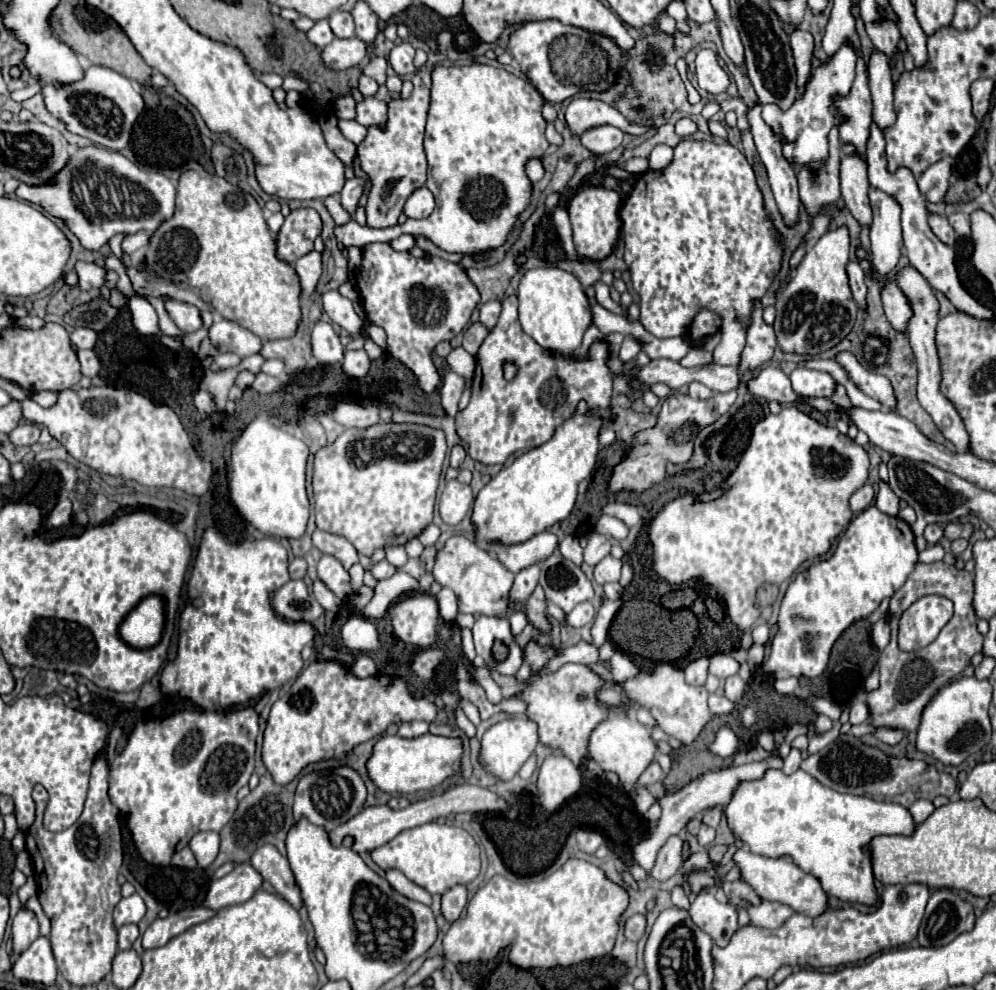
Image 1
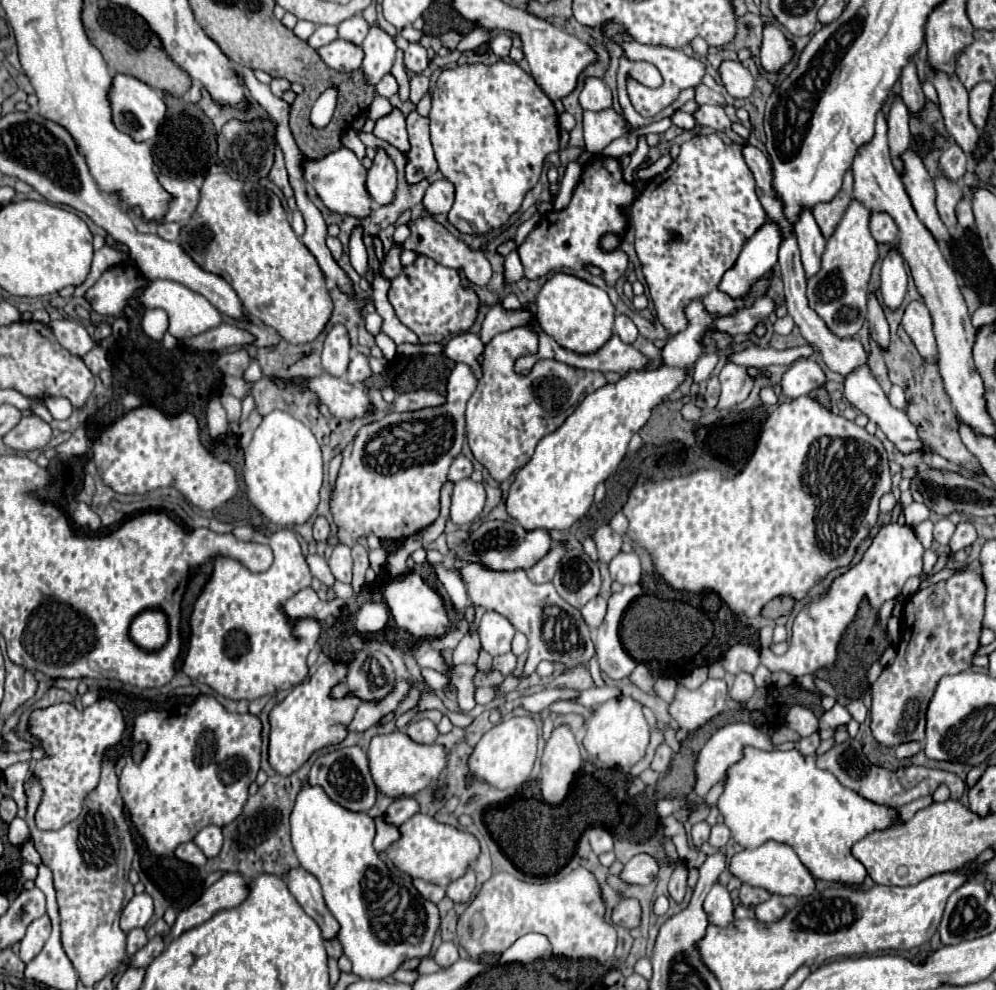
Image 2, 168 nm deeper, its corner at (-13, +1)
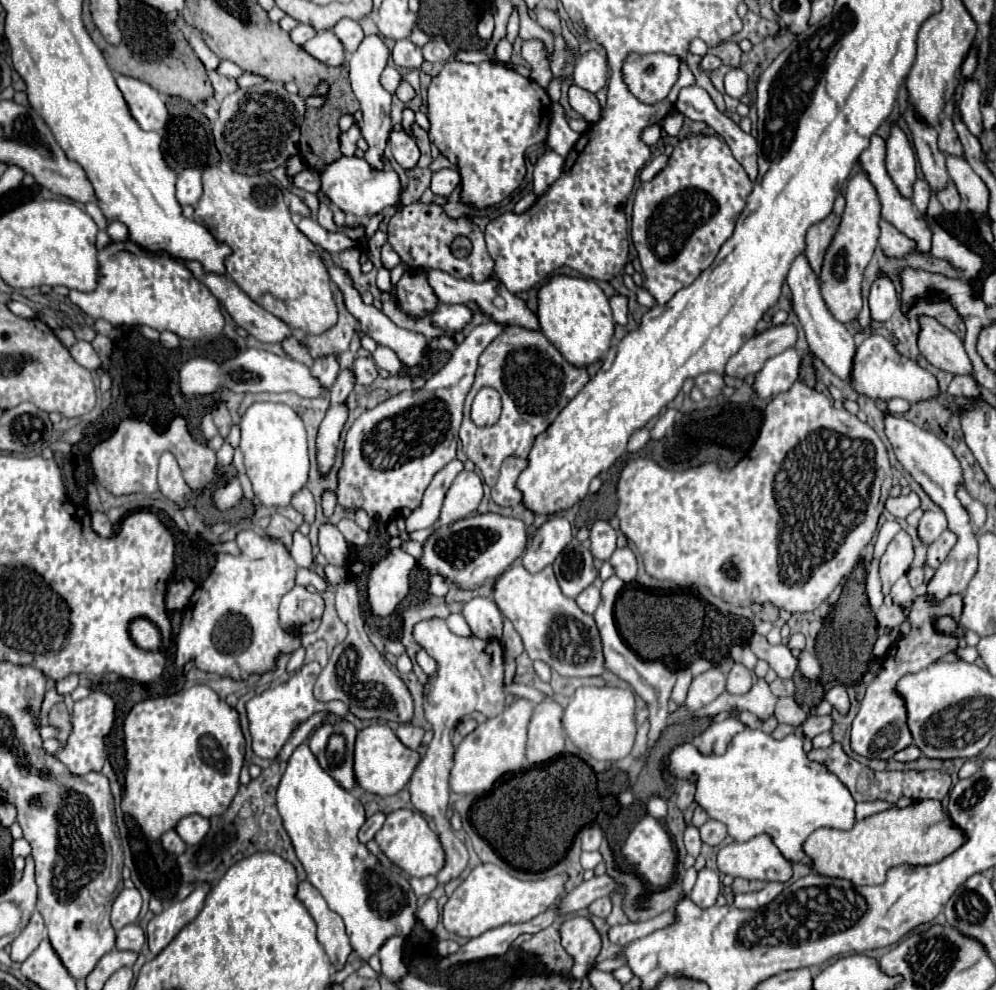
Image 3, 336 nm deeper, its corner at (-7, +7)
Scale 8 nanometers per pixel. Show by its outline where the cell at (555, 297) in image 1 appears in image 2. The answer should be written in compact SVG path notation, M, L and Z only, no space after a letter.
M555 273L539 291L537 297L537 323L541 329L551 335L563 349L575 351L579 355L589 355L599 351L613 335L615 307L609 295L573 275Z

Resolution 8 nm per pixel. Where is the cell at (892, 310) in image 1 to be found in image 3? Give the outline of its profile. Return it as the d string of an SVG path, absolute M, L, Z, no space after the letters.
M929 315L919 317L917 345L933 367L953 375L971 373L971 361L963 349L963 341Z

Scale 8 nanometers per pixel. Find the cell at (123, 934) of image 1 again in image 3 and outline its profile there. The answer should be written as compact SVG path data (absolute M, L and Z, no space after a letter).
M137 923L125 925L121 931L117 931L117 949L141 951L143 943L145 943L145 933Z

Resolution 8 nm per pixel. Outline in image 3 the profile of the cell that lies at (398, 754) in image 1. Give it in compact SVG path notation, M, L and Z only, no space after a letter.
M369 725L357 733L355 741L355 775L359 787L363 787L369 793L387 797L399 793L407 781L411 781L411 773L415 771L415 765L419 765L419 753L413 749L407 749L399 737L395 737L395 731L389 725Z

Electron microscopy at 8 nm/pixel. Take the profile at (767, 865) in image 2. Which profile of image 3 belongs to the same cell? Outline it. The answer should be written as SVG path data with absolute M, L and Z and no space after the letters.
M757 835L745 843L729 843L717 855L717 867L721 873L729 873L733 877L743 879L759 879L759 881L779 881L785 883L793 875L791 861L775 849L771 837Z

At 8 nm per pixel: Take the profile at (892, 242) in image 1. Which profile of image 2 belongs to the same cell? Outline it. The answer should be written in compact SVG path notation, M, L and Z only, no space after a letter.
M889 251L881 265L881 297L883 303L895 311L907 291L907 273L903 265L903 257L897 251Z

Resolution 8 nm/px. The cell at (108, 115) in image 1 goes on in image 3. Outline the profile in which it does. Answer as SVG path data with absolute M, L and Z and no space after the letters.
M115 75L115 81L127 101L131 117L139 123L139 127L163 135L169 117L163 95L135 77Z

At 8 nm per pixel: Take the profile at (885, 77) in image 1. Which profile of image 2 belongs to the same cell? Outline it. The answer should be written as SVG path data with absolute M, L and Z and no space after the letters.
M895 99L889 111L889 151L893 165L899 175L903 175L903 161L901 155L909 149L911 145L911 133L909 133L909 111L903 105L901 99Z

